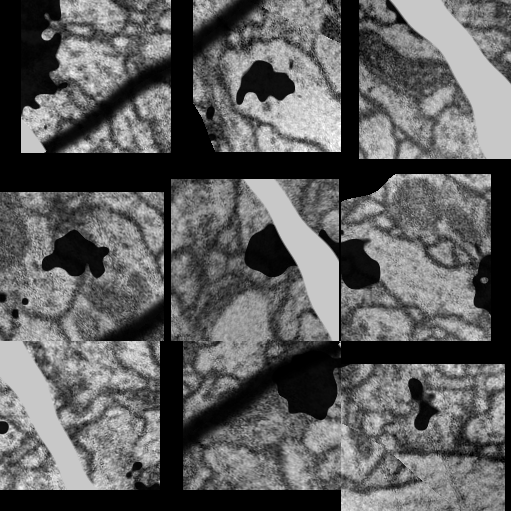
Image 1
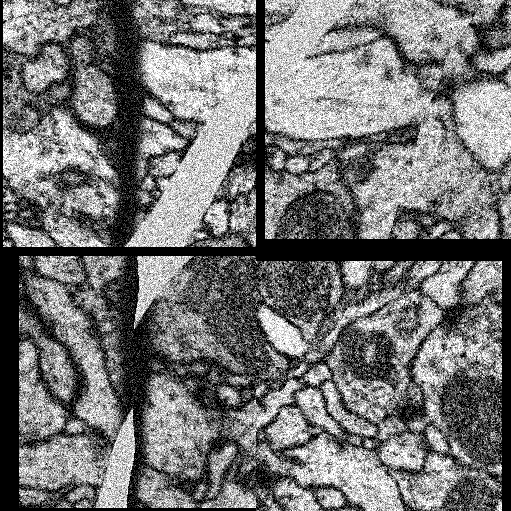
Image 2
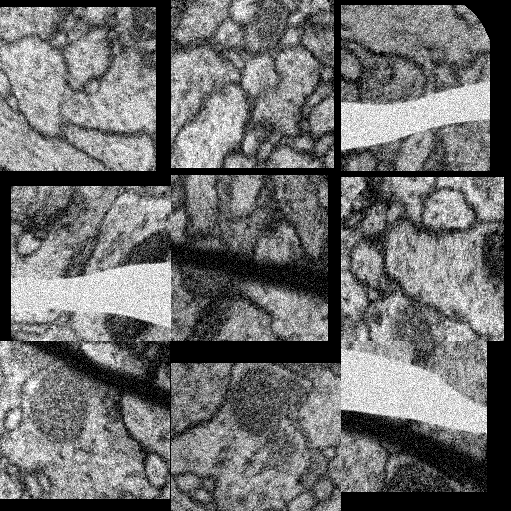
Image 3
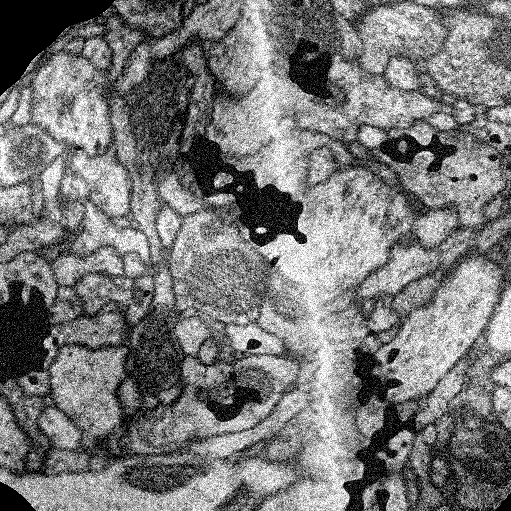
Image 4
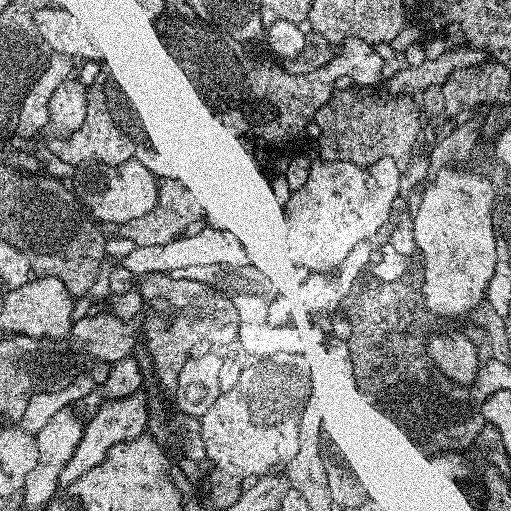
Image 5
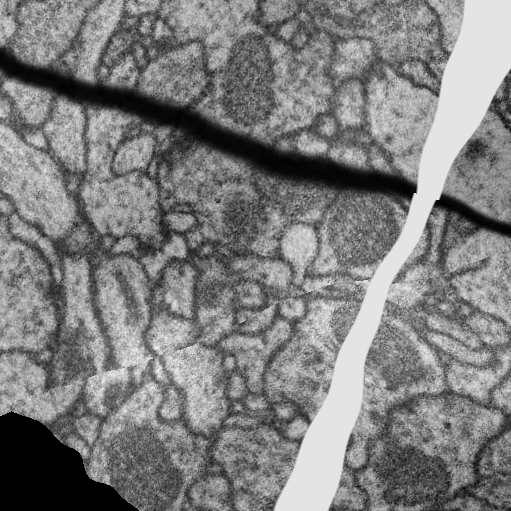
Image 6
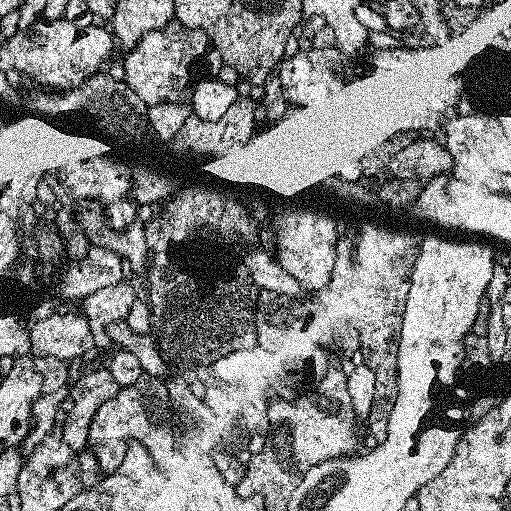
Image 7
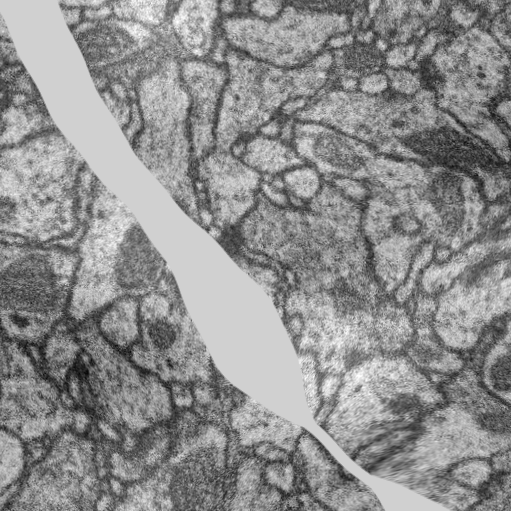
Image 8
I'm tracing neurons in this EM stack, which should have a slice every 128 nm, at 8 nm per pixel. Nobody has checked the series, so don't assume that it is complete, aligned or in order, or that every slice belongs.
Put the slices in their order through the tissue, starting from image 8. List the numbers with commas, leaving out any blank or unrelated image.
8, 3, 6, 2, 1, 7, 4, 5

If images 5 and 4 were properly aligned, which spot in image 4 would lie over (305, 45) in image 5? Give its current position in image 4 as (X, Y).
(413, 72)

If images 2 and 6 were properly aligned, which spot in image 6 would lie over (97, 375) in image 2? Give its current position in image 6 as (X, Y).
(81, 131)

